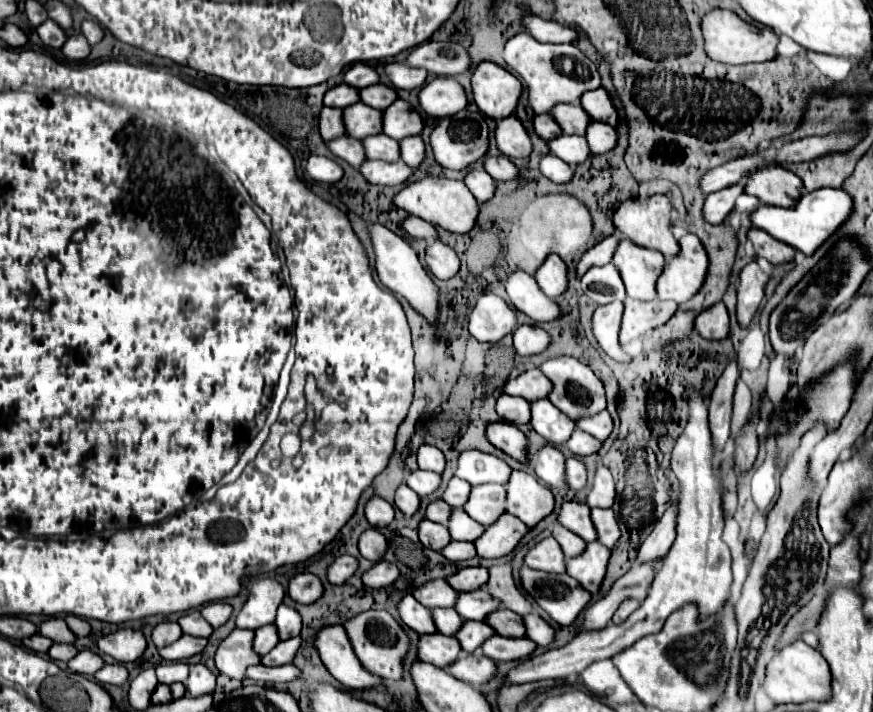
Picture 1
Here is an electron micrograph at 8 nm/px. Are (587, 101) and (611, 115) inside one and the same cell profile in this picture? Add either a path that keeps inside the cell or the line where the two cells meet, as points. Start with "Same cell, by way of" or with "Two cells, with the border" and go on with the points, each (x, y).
Same cell, by way of (600, 109)

